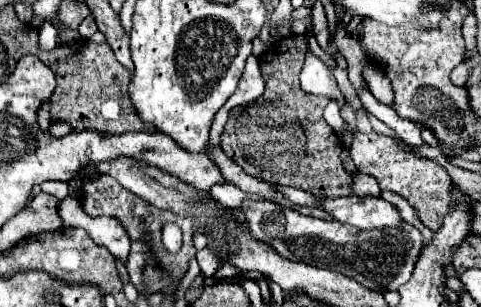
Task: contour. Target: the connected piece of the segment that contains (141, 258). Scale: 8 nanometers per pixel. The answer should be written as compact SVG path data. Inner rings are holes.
M102 175L100 179L84 181L84 189L82 189L80 201L82 201L82 205L84 205L88 215L110 215L110 217L116 217L128 229L130 239L132 239L132 251L130 251L130 257L128 257L128 275L130 275L130 281L134 283L134 287L138 291L142 291L142 287L144 287L144 283L142 283L142 267L146 265L146 259L158 259L158 263L162 267L166 267L176 279L178 279L178 275L186 273L188 261L196 255L196 247L194 247L192 235L190 235L190 219L178 219L178 215L170 215L170 211L162 211L158 207L150 207L150 203L138 199L138 195L130 193L128 189L124 189L115 179L106 177L106 175ZM168 221L178 223L182 233L184 233L184 245L182 245L182 249L176 255L168 253L164 249L164 245L162 245L162 225L168 223Z

